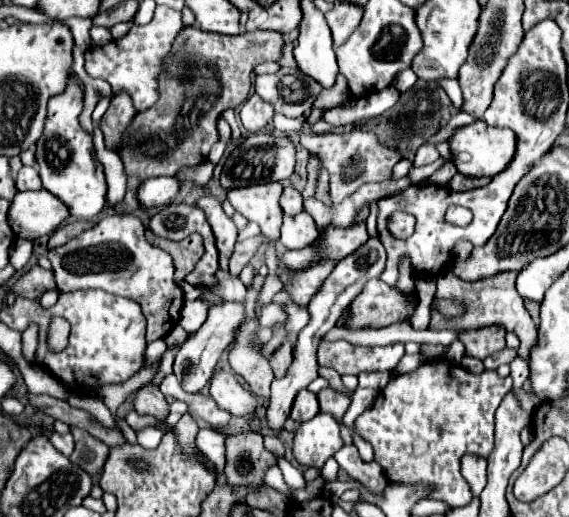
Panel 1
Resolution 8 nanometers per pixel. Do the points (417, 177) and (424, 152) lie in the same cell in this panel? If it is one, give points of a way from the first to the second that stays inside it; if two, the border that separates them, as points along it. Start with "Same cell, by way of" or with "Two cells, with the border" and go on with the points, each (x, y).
Two cells, with the border (413, 166), (420, 168), (424, 165), (433, 163), (434, 161), (436, 161), (436, 159), (439, 159), (441, 157)

